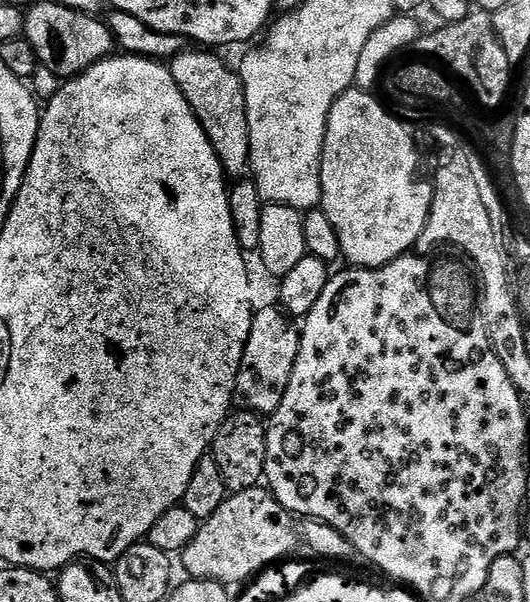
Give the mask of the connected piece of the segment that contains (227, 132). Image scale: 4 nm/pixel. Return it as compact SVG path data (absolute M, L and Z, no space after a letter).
M185 49L171 60L174 81L178 81L182 97L190 101L194 117L198 117L206 137L210 137L210 145L214 147L214 153L218 153L225 176L243 176L250 167L250 125L246 121L246 97L240 76L216 56L219 54L208 49L192 50L196 51Z

